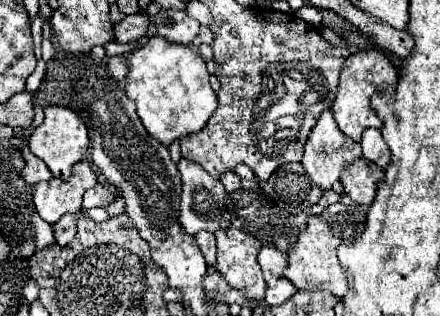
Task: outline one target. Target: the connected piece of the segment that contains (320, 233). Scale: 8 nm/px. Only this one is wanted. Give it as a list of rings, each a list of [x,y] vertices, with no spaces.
[[[331,204],[323,210],[319,216],[311,216],[307,220],[307,228],[299,234],[297,242],[291,246],[289,262],[285,268],[285,276],[305,292],[317,292],[317,290],[329,290],[337,298],[347,294],[347,278],[339,266],[337,260],[337,246],[341,244],[353,244],[365,230],[365,210],[357,204],[343,206],[343,204]]]

